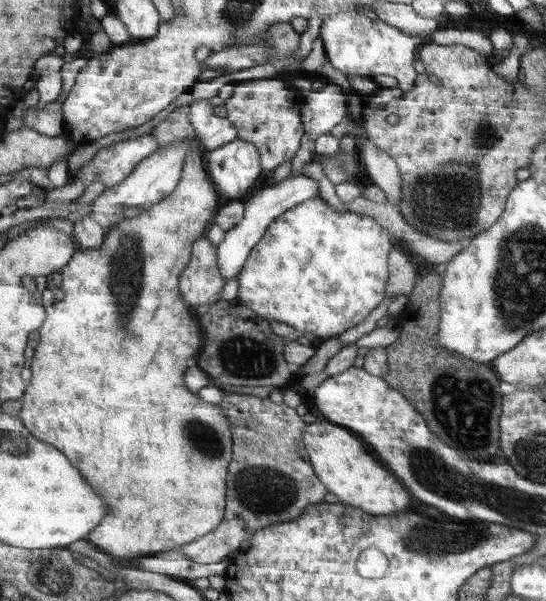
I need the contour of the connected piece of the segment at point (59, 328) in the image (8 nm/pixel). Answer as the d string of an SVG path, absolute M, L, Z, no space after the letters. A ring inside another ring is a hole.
M191 149L185 159L182 179L171 195L145 208L135 217L123 218L113 229L107 230L105 240L97 249L77 249L67 265L47 276L46 288L40 292L44 297L47 319L38 331L39 343L35 346L30 367L31 385L21 399L22 408L19 417L23 423L27 423L27 429L37 439L43 439L45 443L55 443L59 451L67 451L67 455L71 455L71 459L75 459L75 463L79 463L79 467L87 471L87 479L91 479L91 483L95 483L95 487L103 491L103 499L111 503L111 515L107 515L107 519L99 523L99 531L95 531L95 535L91 535L89 541L99 549L105 549L105 553L119 559L135 559L159 551L179 549L210 534L226 518L226 478L229 477L229 465L234 459L232 429L221 406L205 402L198 393L192 392L187 387L185 369L189 359L197 357L199 353L201 329L193 313L179 297L182 294L179 288L180 278L191 259L192 245L201 240L205 235L205 229L211 226L213 215L219 205L219 195L215 191L215 183L211 181L210 175L207 175L203 167L201 149Z

